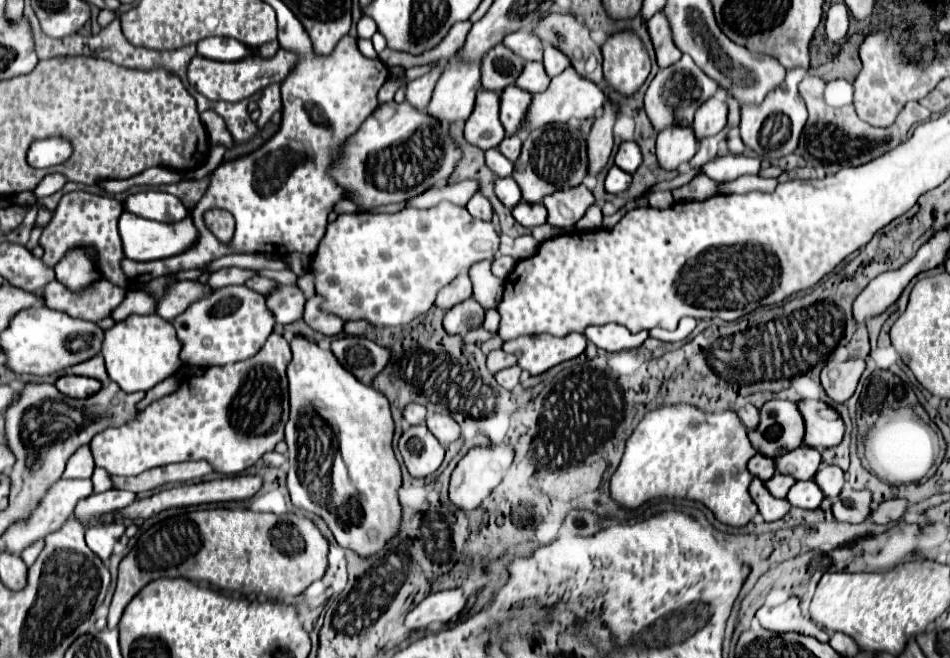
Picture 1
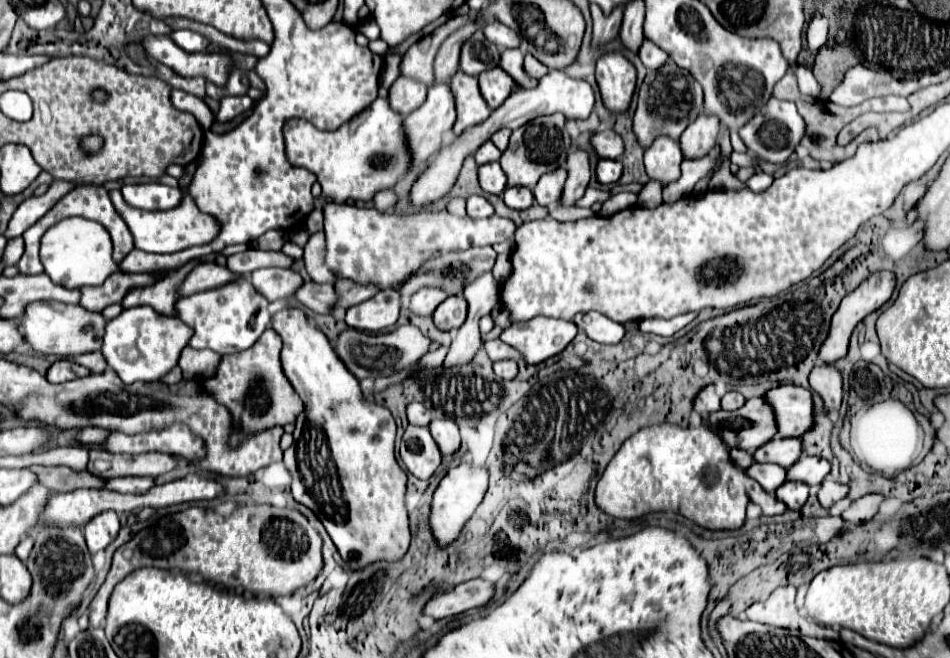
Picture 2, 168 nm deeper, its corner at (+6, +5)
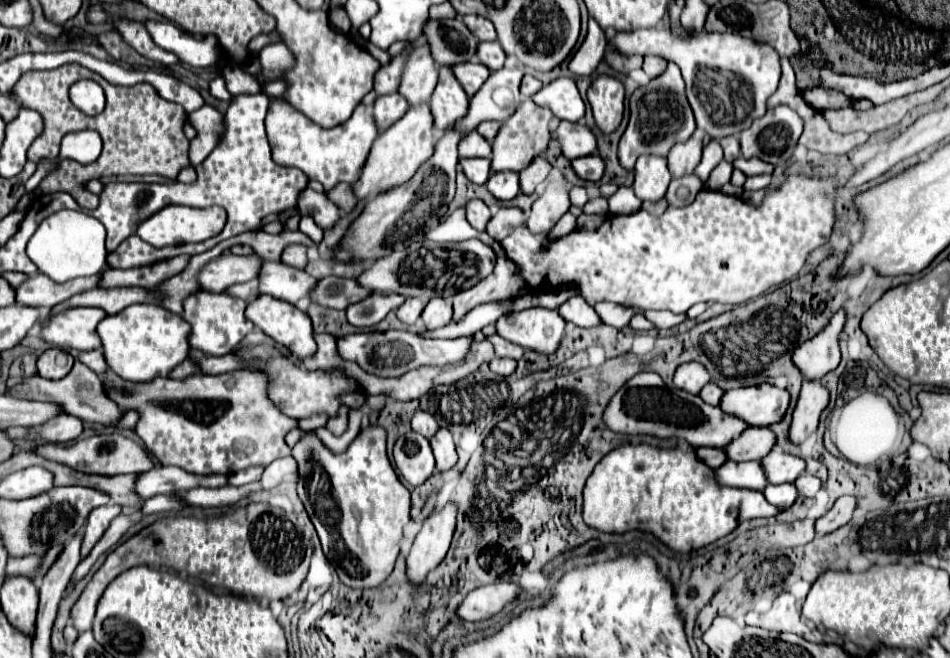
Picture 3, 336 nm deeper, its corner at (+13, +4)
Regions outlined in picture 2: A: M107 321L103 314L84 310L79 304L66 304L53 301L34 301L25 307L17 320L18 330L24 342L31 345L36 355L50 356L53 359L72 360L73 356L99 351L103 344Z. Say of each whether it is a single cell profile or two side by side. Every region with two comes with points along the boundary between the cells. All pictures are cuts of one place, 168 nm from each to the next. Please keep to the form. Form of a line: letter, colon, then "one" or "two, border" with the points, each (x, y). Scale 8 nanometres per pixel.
A: one

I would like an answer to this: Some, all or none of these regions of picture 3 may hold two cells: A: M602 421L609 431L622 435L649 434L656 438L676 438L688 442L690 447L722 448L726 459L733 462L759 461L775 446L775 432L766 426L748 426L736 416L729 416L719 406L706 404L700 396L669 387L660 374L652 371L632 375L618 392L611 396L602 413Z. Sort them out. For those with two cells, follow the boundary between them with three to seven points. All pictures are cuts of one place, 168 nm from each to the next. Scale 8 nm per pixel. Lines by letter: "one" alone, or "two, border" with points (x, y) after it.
A: two, border (748, 426), (735, 436), (723, 448)

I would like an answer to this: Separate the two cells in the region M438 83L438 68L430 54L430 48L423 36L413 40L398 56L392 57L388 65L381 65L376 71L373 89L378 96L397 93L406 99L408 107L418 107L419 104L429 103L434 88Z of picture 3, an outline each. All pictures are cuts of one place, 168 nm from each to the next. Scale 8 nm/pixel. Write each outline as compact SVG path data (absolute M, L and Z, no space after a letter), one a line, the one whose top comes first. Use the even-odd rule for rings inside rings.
M423 36L413 40L413 49L408 53L401 72L397 94L406 99L408 107L429 103L438 83L438 68L430 54Z
M413 43L405 48L401 54L392 57L392 61L388 65L381 65L381 68L376 71L373 89L378 96L397 93L404 63L412 49Z

